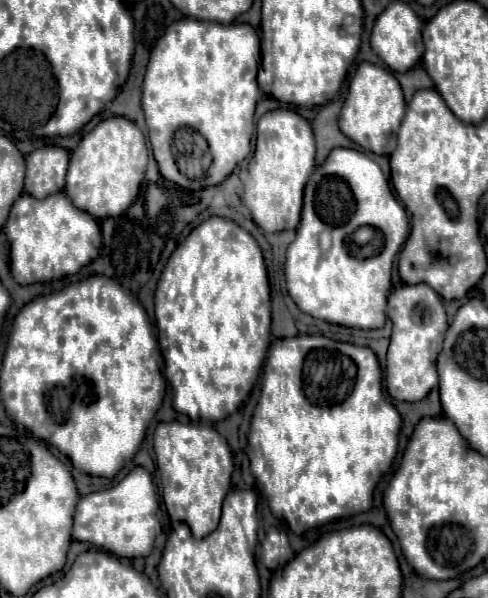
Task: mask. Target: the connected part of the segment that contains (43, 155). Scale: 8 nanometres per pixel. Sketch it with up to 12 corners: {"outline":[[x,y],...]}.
{"outline":[[68,150],[26,156],[24,190],[46,198],[64,188]]}

